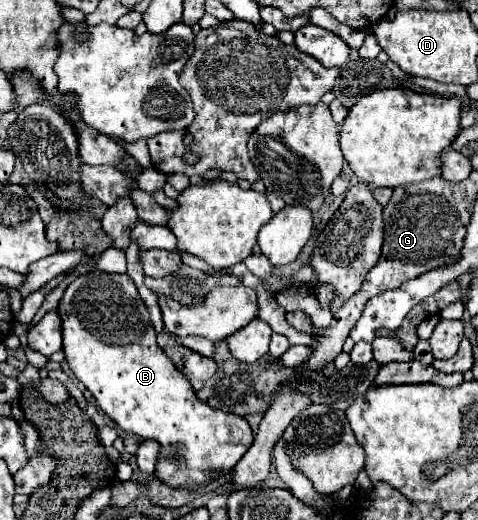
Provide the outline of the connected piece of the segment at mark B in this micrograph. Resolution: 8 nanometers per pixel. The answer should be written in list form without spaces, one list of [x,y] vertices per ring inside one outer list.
[[[86,273],[76,277],[64,291],[64,297],[60,299],[58,305],[58,315],[62,321],[62,351],[66,355],[68,367],[72,369],[72,373],[76,375],[76,379],[82,379],[82,385],[92,393],[92,397],[96,399],[96,403],[100,405],[100,409],[118,425],[122,427],[126,433],[134,433],[140,435],[142,439],[154,439],[160,443],[160,467],[156,467],[156,477],[164,479],[164,483],[172,485],[172,487],[192,487],[192,483],[208,483],[208,479],[212,479],[212,475],[220,475],[220,471],[230,471],[240,457],[244,455],[244,451],[248,451],[248,447],[252,445],[252,429],[248,425],[248,421],[240,415],[232,415],[232,413],[224,413],[224,411],[216,411],[212,407],[208,407],[206,403],[202,405],[200,399],[196,399],[196,393],[192,391],[192,385],[188,383],[188,379],[184,379],[184,375],[180,375],[180,371],[176,371],[176,367],[172,367],[170,359],[164,355],[164,351],[160,351],[158,343],[156,343],[156,331],[150,325],[150,315],[148,309],[144,305],[144,301],[140,299],[136,285],[132,283],[132,279],[128,279],[128,275],[116,275],[116,273]]]

